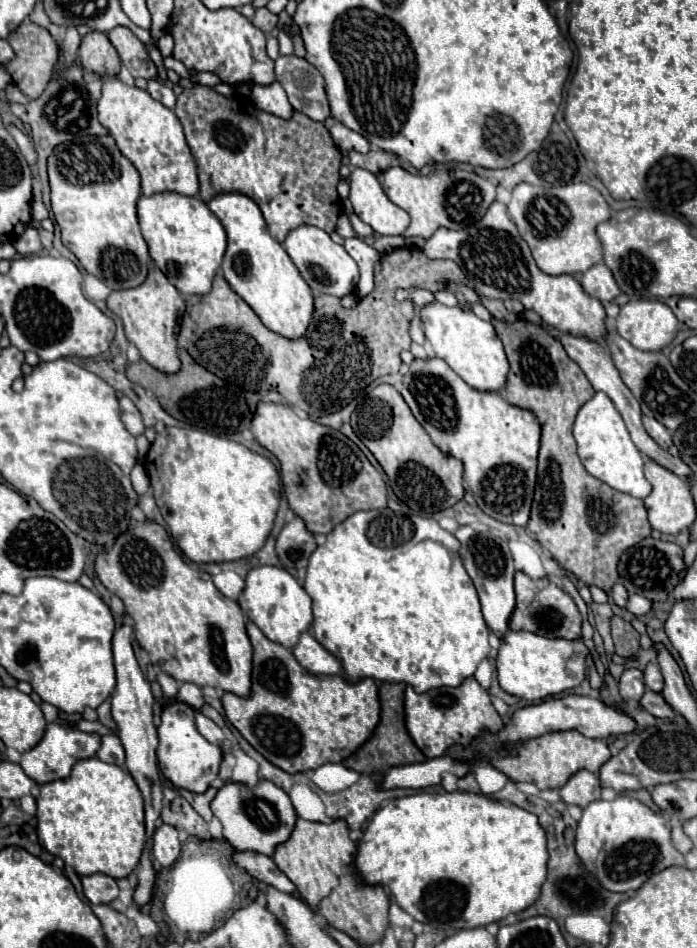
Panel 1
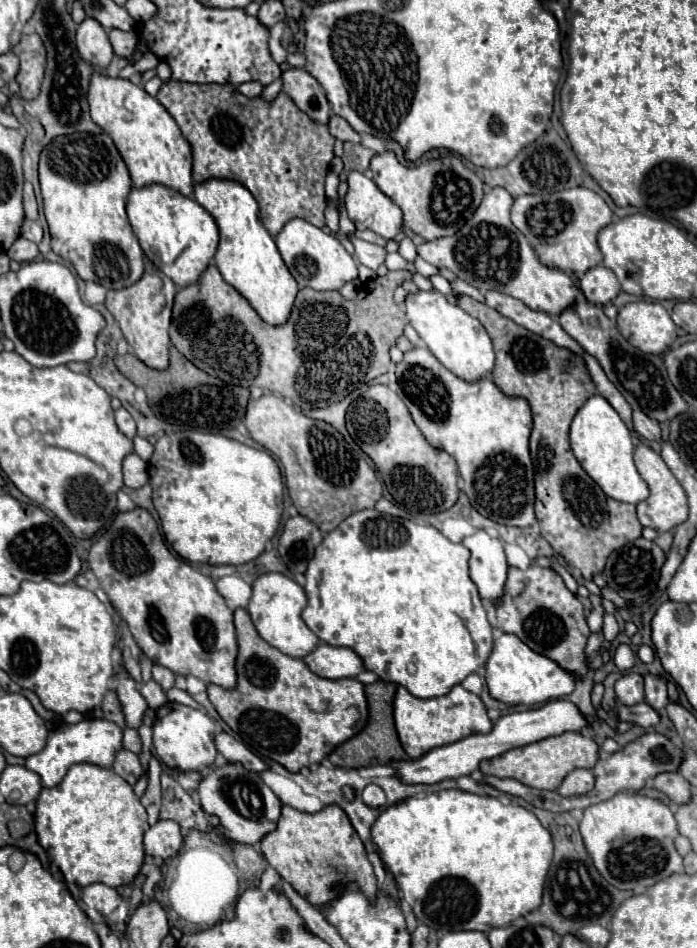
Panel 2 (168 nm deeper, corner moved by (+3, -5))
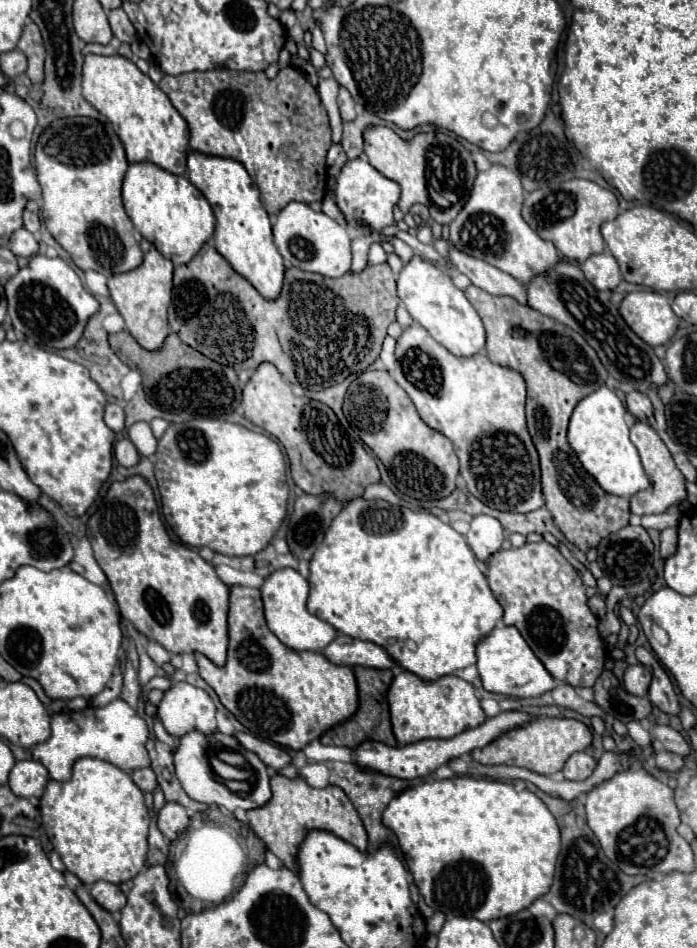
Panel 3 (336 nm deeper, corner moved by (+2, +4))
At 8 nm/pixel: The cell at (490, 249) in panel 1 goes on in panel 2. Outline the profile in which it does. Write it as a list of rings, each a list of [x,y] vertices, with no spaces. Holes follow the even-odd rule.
[[[494,187],[488,191],[466,225],[450,237],[440,237],[434,241],[426,241],[418,247],[418,255],[432,263],[434,267],[446,267],[456,273],[458,279],[474,285],[480,291],[494,289],[506,293],[514,299],[520,299],[526,307],[550,315],[562,313],[574,297],[578,297],[578,287],[564,271],[544,267],[536,255],[528,239],[512,225],[510,221],[512,197],[506,189]]]

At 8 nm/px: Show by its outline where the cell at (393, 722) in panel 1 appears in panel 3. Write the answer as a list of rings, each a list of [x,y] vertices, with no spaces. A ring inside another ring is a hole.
[[[353,666],[355,678],[357,678],[357,690],[359,690],[359,708],[357,712],[347,718],[345,722],[329,728],[319,740],[323,744],[335,744],[335,746],[345,746],[345,748],[355,748],[365,740],[377,740],[389,746],[395,746],[397,740],[391,730],[389,722],[389,706],[387,706],[387,690],[393,680],[391,670],[377,670],[377,668],[365,668],[365,666]]]

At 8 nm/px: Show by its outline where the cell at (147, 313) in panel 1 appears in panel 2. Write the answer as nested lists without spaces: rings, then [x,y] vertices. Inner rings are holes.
[[[146,259],[146,271],[142,279],[130,287],[108,291],[106,309],[118,321],[132,353],[140,357],[140,361],[152,369],[168,369],[171,341],[169,328],[171,325],[172,308],[176,297],[176,285],[166,277],[150,259]]]

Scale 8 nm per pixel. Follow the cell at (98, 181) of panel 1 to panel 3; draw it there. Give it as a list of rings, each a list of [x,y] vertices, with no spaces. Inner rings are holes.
[[[61,118],[51,122],[39,136],[35,146],[35,170],[43,190],[41,216],[51,236],[69,252],[75,266],[81,270],[95,270],[103,276],[129,272],[143,262],[143,252],[135,240],[135,230],[125,214],[121,202],[121,184],[127,172],[127,158],[121,140],[113,126],[105,120],[95,118]]]

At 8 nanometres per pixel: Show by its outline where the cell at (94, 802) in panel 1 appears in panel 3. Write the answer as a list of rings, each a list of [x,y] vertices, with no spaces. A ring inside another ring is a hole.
[[[79,758],[73,766],[71,780],[49,780],[39,812],[43,828],[65,868],[85,886],[99,880],[121,884],[145,868],[149,814],[143,792],[121,768],[99,758]]]

